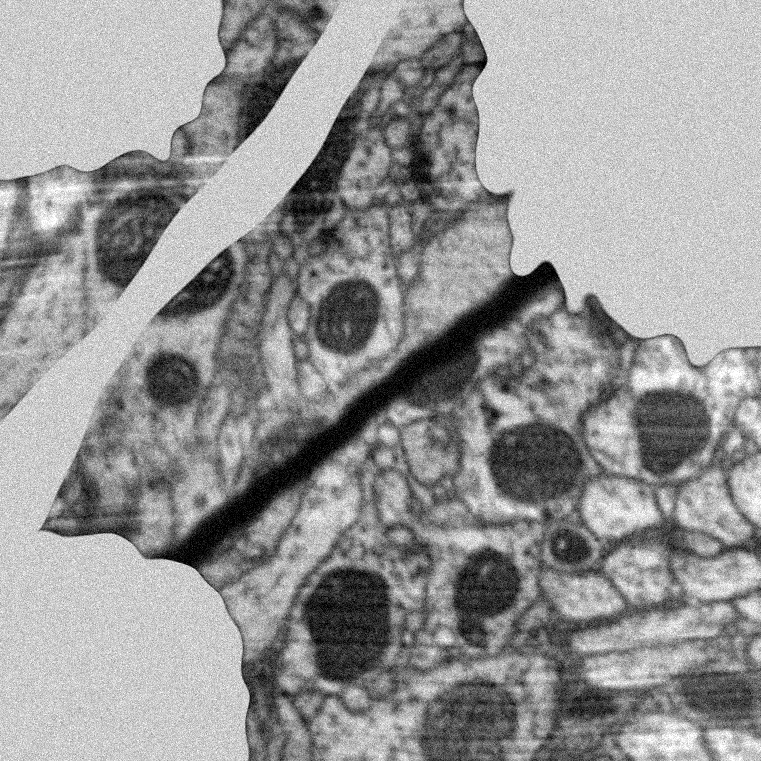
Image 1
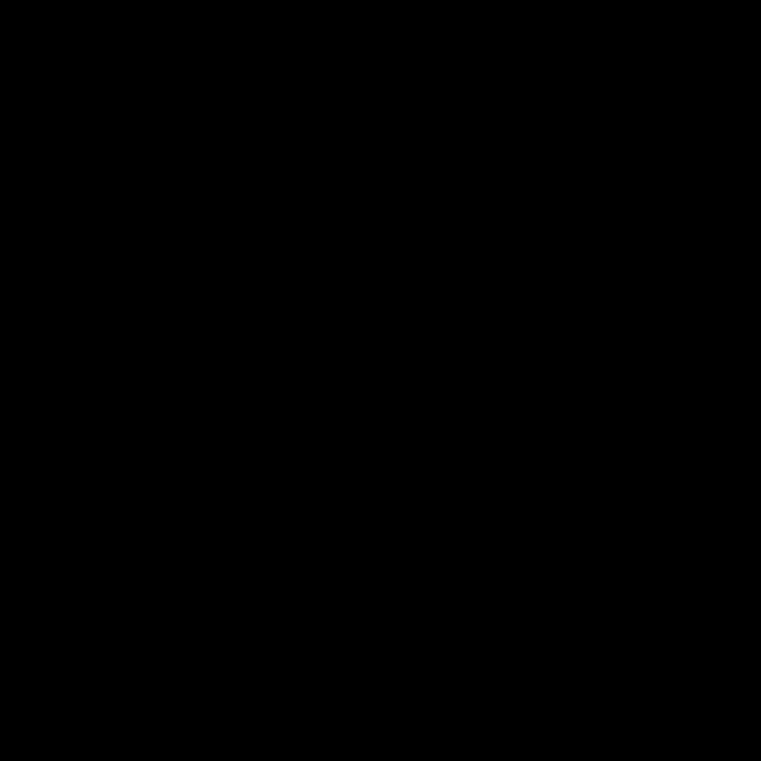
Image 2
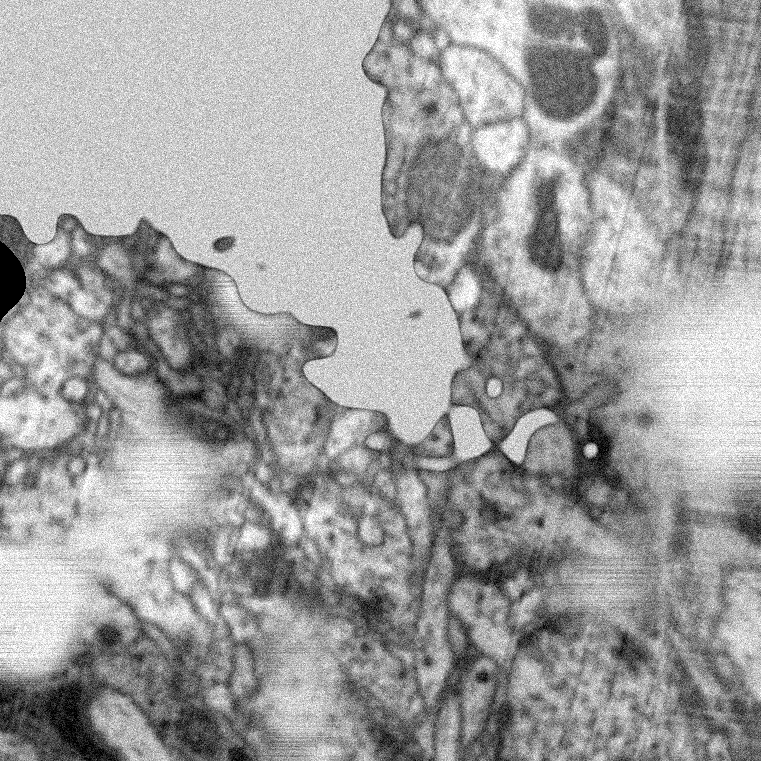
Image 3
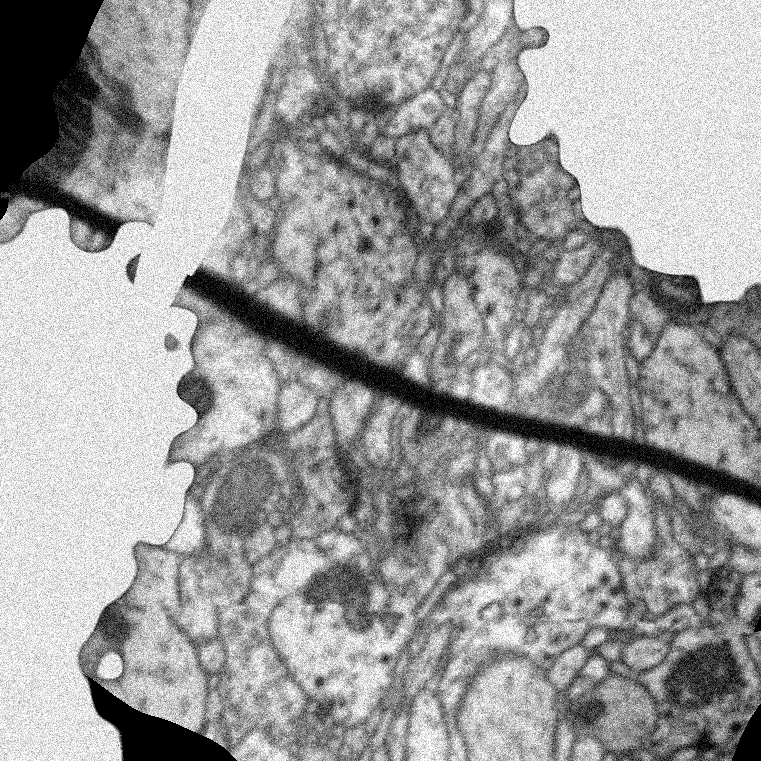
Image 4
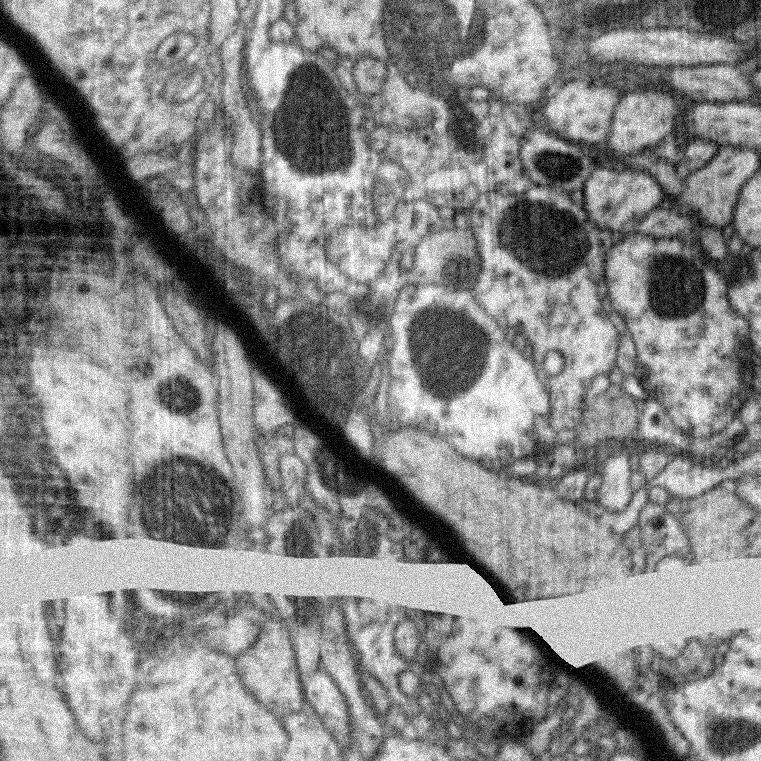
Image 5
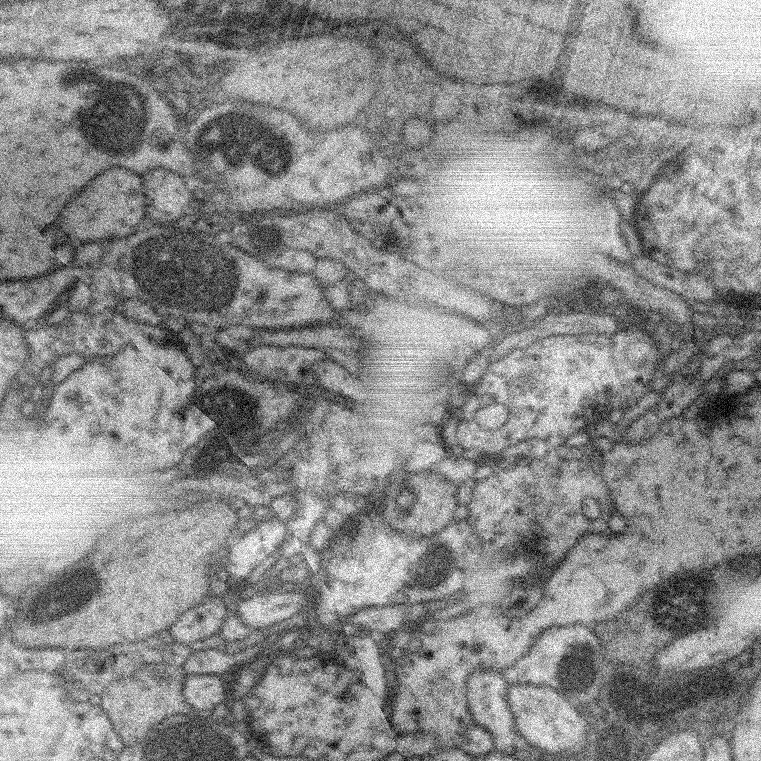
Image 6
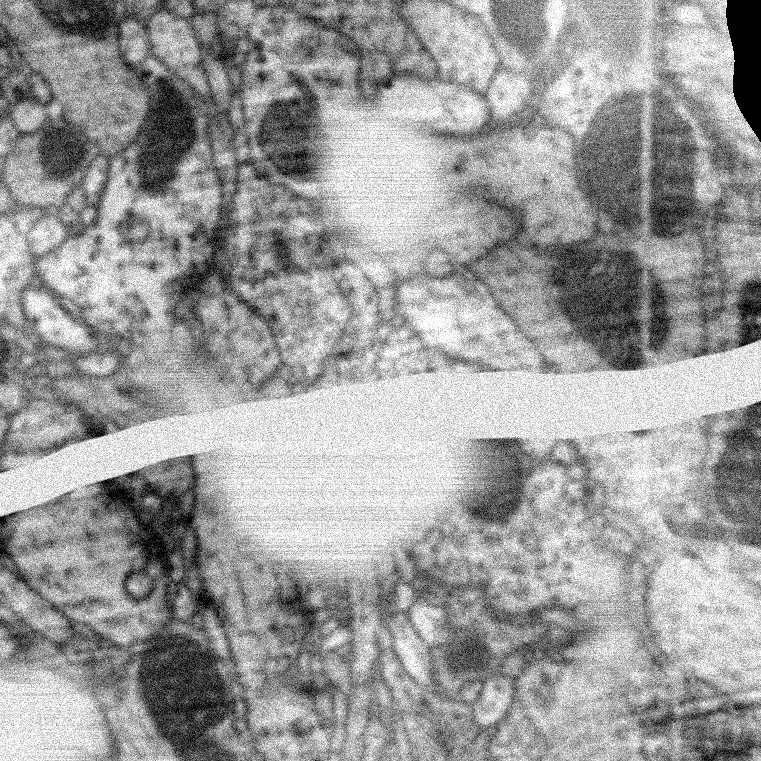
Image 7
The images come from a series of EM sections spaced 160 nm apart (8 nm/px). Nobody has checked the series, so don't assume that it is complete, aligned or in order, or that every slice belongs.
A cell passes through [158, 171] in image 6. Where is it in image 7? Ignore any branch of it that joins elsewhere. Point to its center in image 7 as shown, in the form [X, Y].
[415, 102]

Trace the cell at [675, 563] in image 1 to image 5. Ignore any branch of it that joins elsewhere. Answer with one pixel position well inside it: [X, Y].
[734, 124]

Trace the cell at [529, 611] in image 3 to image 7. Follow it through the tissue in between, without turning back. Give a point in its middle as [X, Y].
[498, 694]

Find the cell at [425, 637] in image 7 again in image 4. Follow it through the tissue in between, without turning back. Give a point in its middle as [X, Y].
[427, 177]

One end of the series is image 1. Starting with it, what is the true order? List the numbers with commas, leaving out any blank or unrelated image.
1, 5, 6, 3, 4, 7

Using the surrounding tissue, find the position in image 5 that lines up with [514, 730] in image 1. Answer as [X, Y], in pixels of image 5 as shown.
[480, 3]

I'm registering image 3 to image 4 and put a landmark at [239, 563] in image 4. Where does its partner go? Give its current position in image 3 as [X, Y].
[407, 141]

